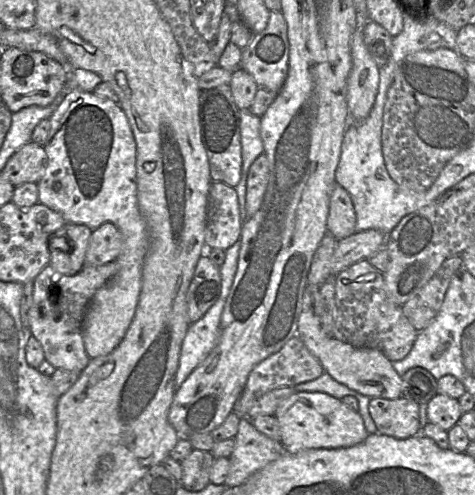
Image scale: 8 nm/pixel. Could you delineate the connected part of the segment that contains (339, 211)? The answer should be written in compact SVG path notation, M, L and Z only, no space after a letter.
M335 184L329 202L327 229L336 240L356 232L356 214L348 192Z

